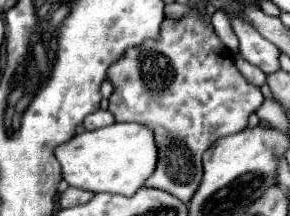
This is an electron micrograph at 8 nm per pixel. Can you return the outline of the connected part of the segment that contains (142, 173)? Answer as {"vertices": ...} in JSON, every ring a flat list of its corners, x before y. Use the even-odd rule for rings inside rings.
{"vertices":[[111,124,91,132,73,136,69,142,55,148,55,158,61,164,61,176,69,186,91,190,93,194,109,192,133,196,153,174,157,164,157,146,153,132,143,124]]}

